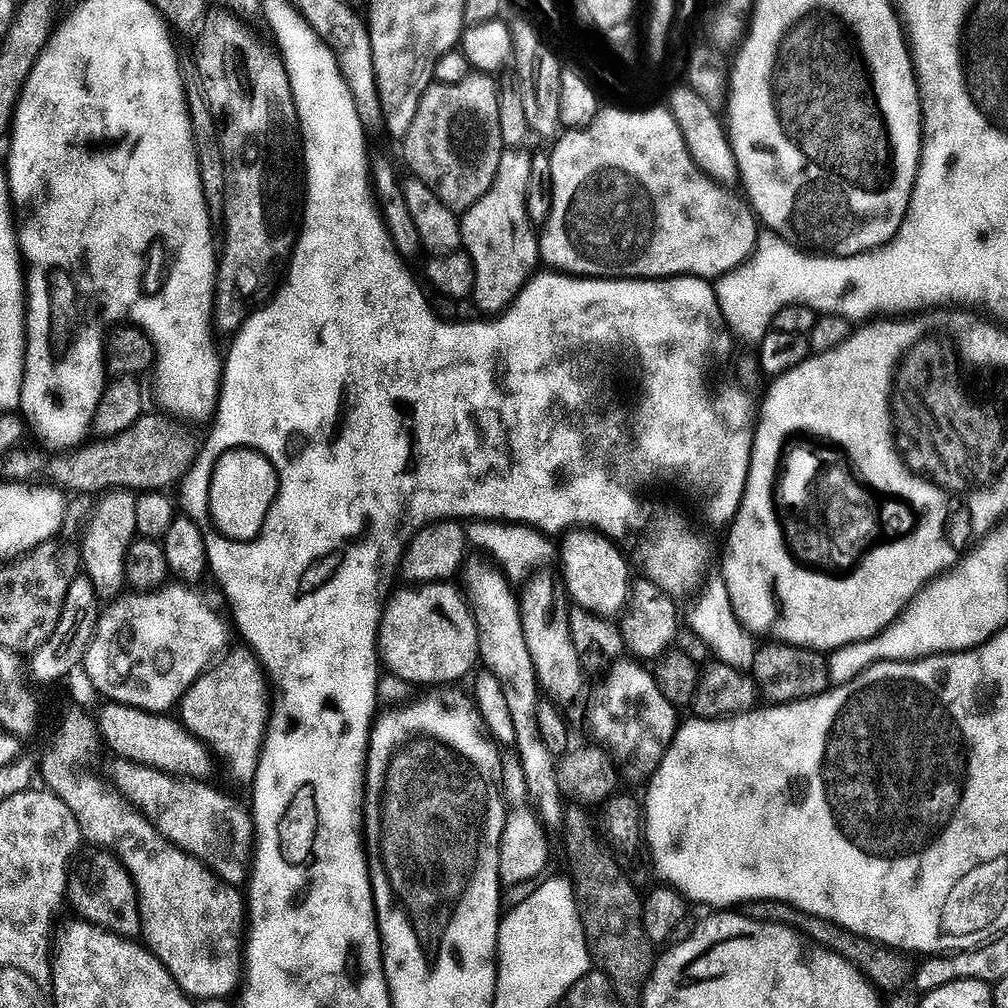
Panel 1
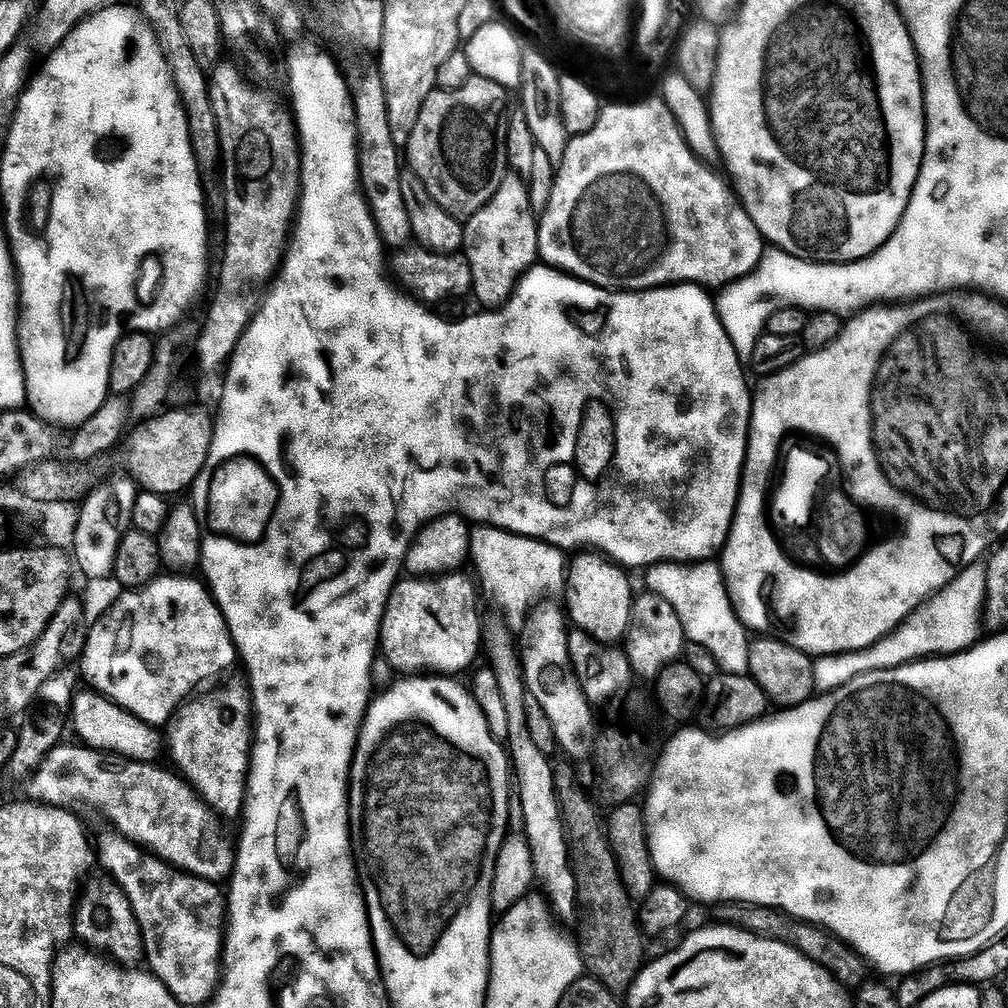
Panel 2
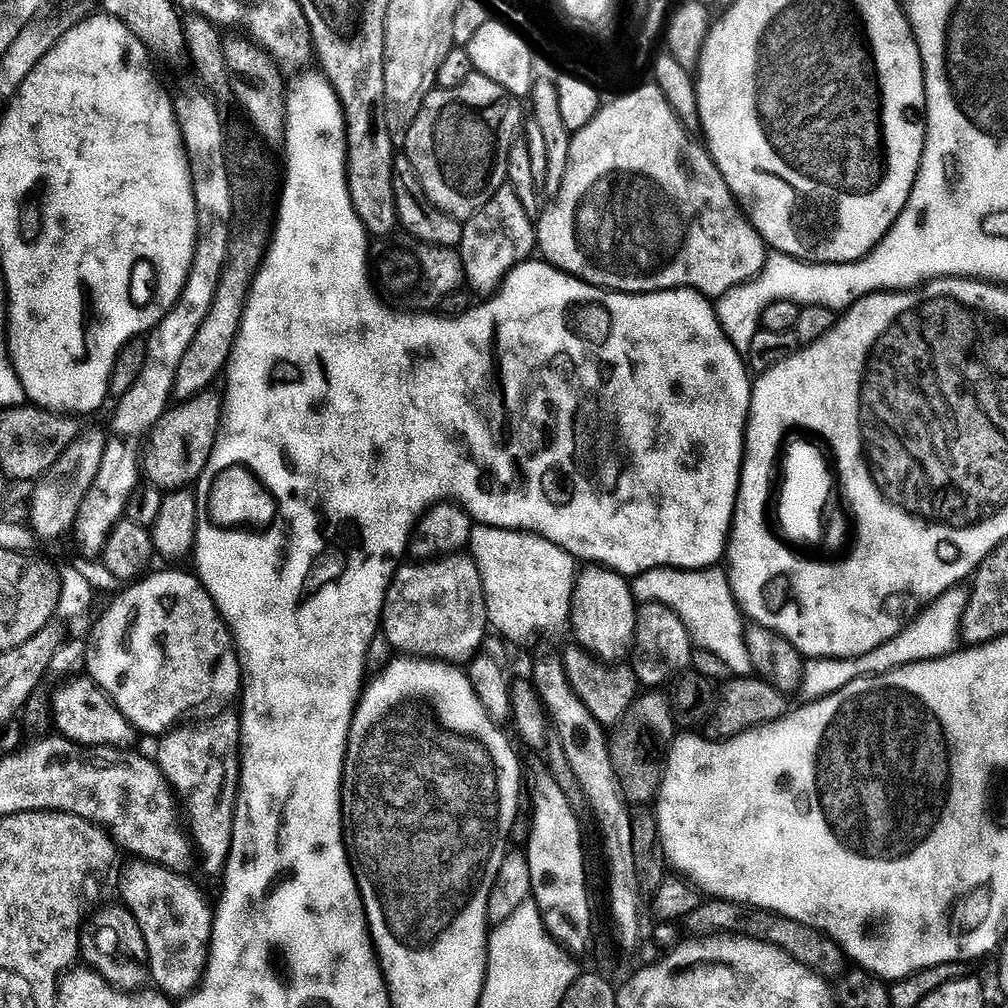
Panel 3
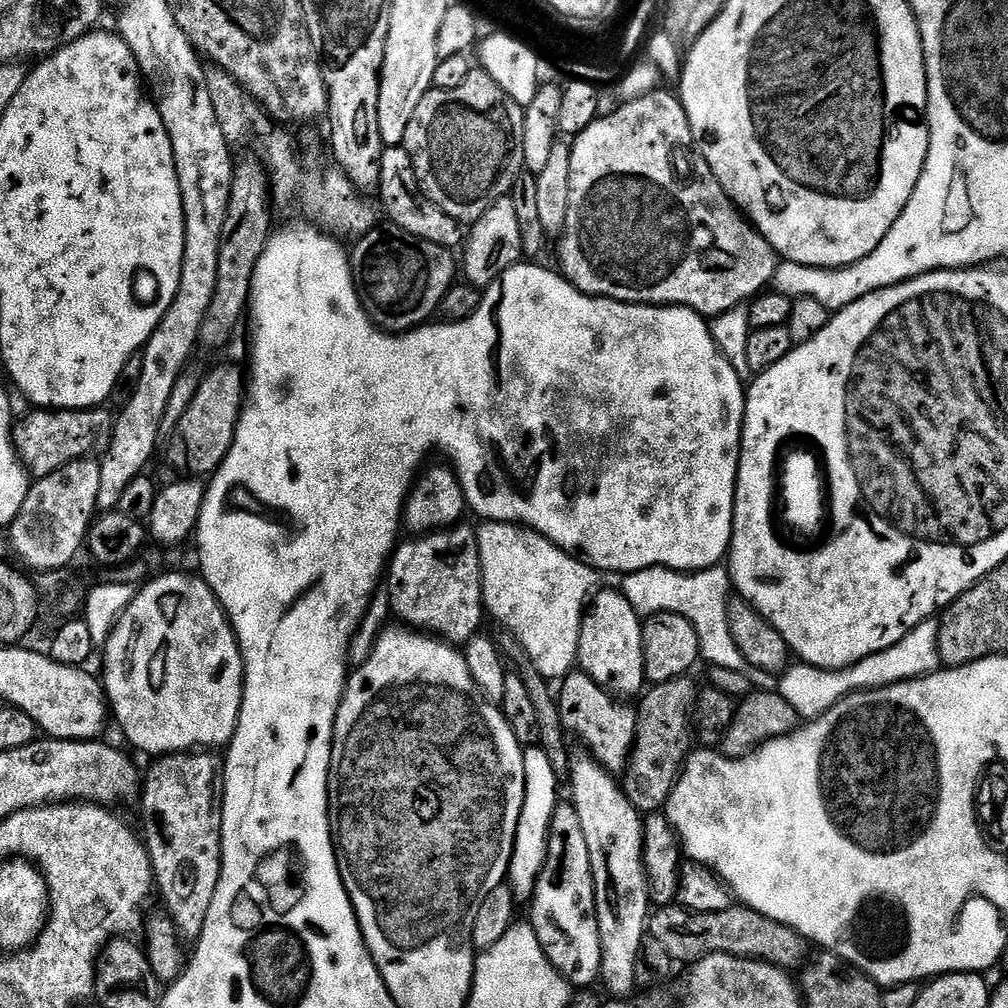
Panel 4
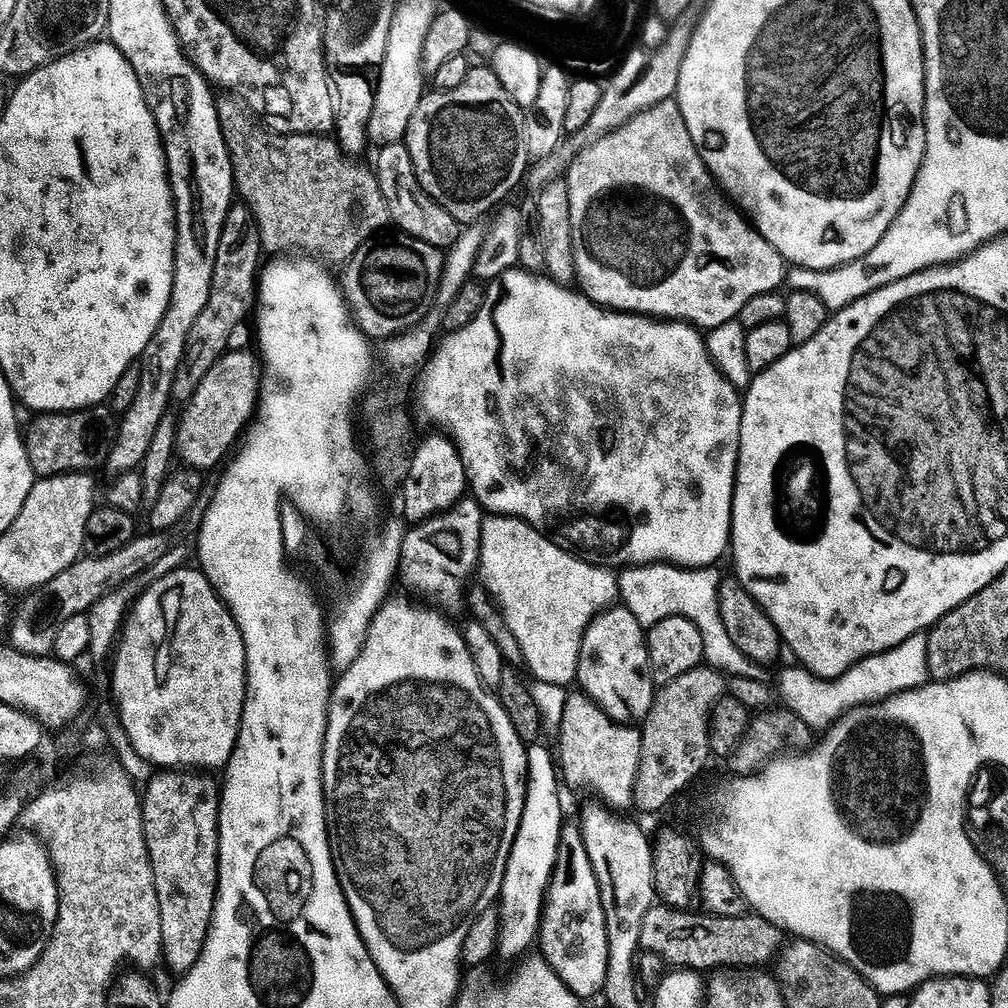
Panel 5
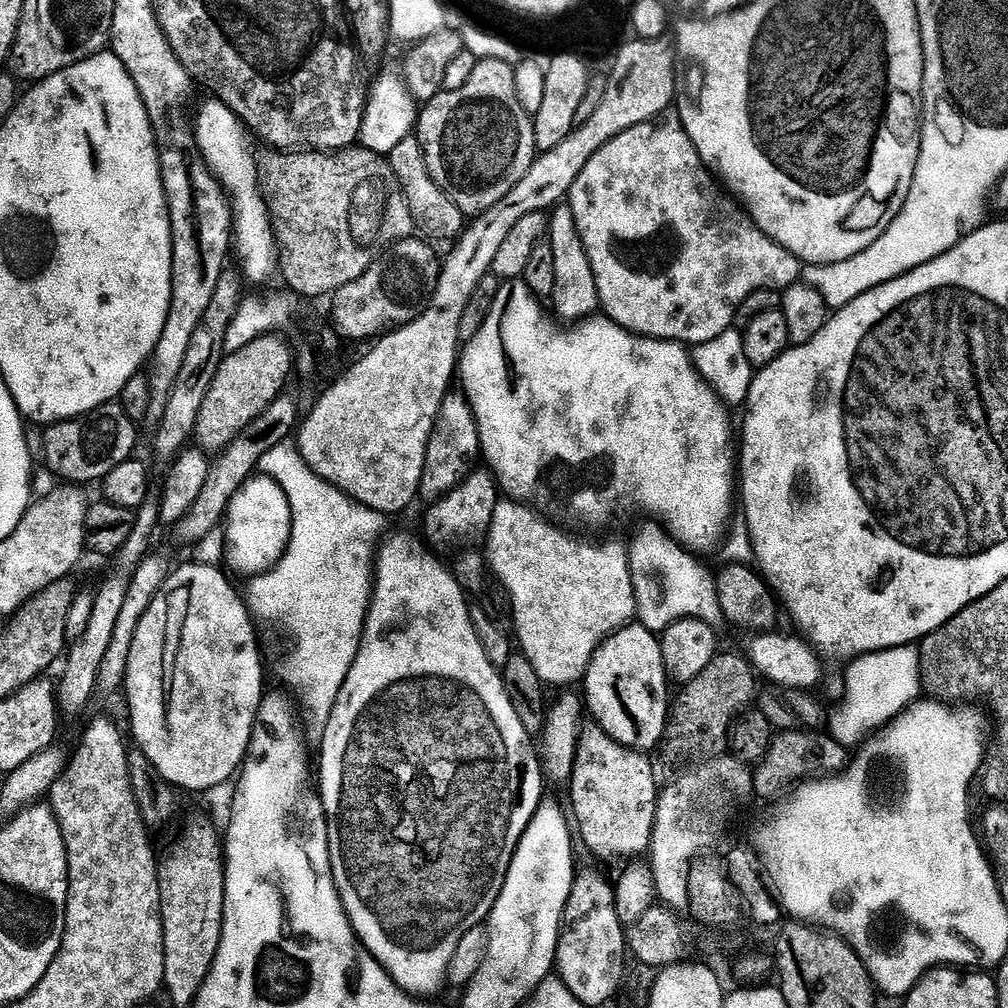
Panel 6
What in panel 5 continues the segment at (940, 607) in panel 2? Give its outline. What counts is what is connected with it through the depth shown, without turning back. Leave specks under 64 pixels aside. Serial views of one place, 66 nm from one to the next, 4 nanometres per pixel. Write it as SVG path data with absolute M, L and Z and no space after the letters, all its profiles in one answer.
M921 634L912 636L897 648L880 652L859 660L846 674L836 680L818 679L803 666L786 669L777 677L776 687L785 709L790 709L815 732L824 732L834 725L841 716L853 712L855 708L867 708L870 704L880 704L903 692L921 688L929 683L928 638Z

